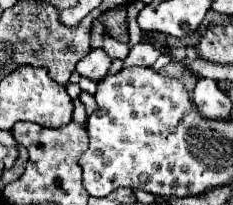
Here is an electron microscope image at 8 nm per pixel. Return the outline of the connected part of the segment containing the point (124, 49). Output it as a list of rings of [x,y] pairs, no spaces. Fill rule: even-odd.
[[[106,35],[106,37],[104,37],[104,51],[108,53],[110,59],[126,59],[130,47],[128,47],[126,43],[120,43],[120,41],[116,41],[114,37]]]

